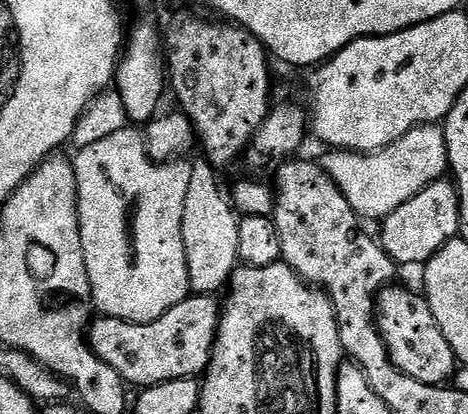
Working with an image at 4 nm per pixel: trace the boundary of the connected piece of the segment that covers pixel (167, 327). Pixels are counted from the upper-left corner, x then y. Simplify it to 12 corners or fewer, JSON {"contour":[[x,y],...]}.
{"contour":[[222,307],[100,317],[92,352],[136,389],[208,370]]}

